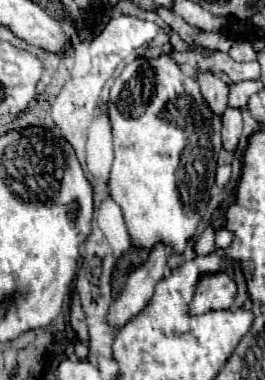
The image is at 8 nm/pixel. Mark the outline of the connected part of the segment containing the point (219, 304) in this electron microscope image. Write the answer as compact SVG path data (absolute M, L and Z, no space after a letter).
M226 272L214 276L202 276L194 300L190 304L190 314L224 310L234 304L234 296L236 296L236 284Z

